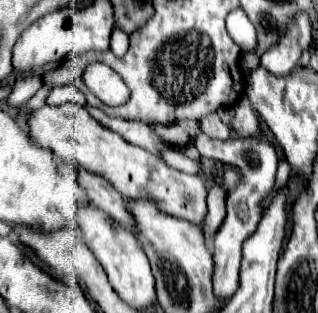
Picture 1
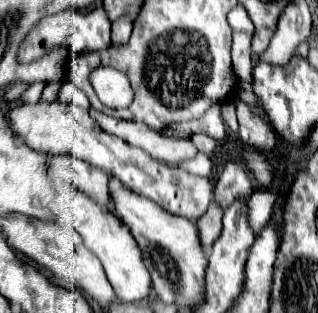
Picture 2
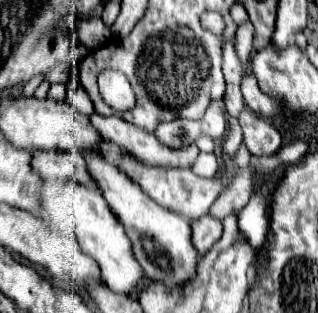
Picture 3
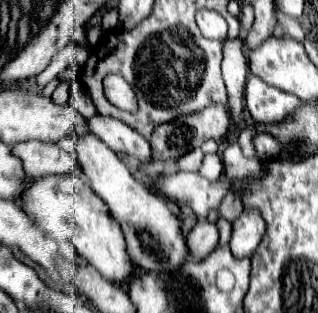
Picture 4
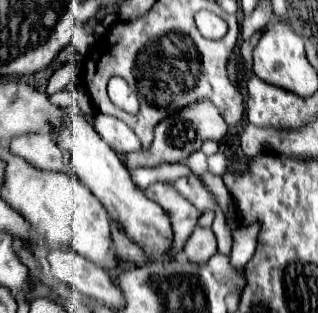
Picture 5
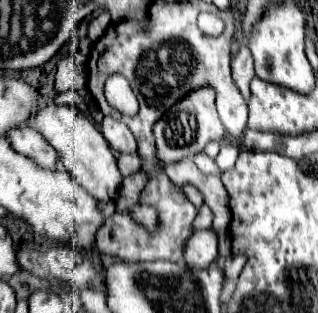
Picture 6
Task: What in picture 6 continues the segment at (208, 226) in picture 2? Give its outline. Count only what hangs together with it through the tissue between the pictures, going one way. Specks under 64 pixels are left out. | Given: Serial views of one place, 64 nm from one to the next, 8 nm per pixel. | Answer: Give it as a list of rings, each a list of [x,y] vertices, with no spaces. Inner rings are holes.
[[[198,230],[190,236],[184,250],[184,260],[190,268],[206,268],[218,256],[218,234],[210,230]]]

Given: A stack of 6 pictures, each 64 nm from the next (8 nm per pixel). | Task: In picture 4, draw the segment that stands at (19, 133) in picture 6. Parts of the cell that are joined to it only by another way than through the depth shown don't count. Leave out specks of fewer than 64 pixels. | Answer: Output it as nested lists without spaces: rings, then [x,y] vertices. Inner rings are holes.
[[[26,140],[24,144],[14,144],[12,152],[20,156],[28,176],[52,176],[52,174],[80,174],[76,156],[64,150],[60,144],[48,144],[42,140]]]

